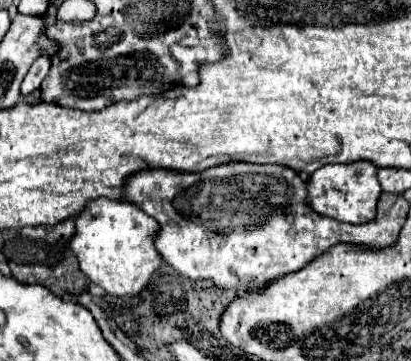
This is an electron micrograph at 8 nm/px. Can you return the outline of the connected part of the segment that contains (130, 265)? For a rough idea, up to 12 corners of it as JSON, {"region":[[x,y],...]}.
{"region":[[99,197],[69,249],[109,295],[139,295],[161,263],[157,221]]}

